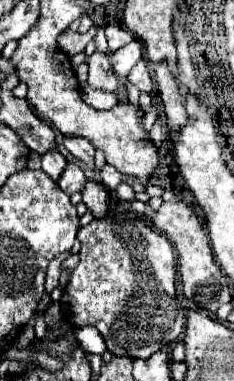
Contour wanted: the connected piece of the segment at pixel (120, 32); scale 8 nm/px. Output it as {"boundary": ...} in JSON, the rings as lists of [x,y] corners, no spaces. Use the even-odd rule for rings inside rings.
{"boundary":[[[106,26],[106,38],[108,38],[108,46],[110,46],[110,52],[116,52],[118,48],[126,46],[128,42],[134,40],[132,32],[124,30],[124,28],[118,28],[118,26]]]}

